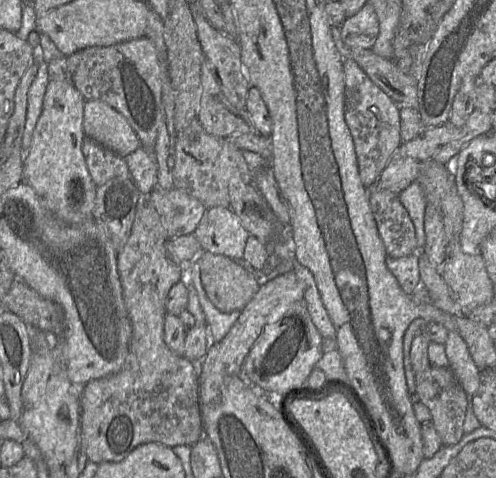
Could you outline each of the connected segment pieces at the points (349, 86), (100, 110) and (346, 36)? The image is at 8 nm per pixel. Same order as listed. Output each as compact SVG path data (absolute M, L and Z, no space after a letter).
M353 58L343 60L344 117L351 132L359 175L366 188L372 188L387 161L402 144L400 115L396 103L380 90Z
M84 99L85 137L122 157L141 146L136 133L122 114L104 102Z
M366 2L354 15L346 18L340 26L343 42L355 51L370 49L379 32L374 7Z

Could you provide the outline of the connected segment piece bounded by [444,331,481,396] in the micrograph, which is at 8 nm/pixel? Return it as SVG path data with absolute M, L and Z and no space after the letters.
M449 332L444 343L449 361L448 368L453 372L466 395L473 395L479 387L480 369L474 363L465 340L459 333Z

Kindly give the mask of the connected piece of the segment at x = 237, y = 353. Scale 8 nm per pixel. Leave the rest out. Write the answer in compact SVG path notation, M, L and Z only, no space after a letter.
M294 270L262 281L259 290L243 308L228 334L219 342L211 342L203 360L200 363L196 363L200 377L200 403L213 401L214 398L217 398L219 391L222 390L222 386L229 376L242 376L243 361L254 342L260 336L272 310L280 304L302 299L304 299L304 283Z

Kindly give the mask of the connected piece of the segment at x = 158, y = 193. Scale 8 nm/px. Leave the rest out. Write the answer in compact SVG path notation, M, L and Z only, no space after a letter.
M156 187L148 202L160 215L168 239L194 234L207 208L184 190L163 190Z

